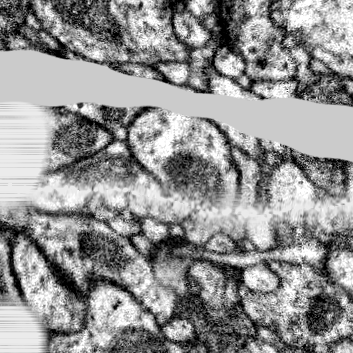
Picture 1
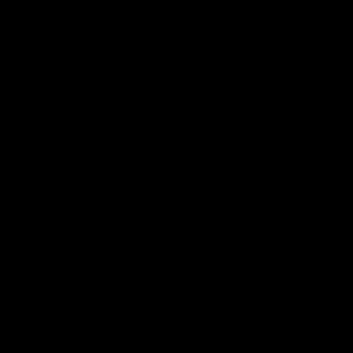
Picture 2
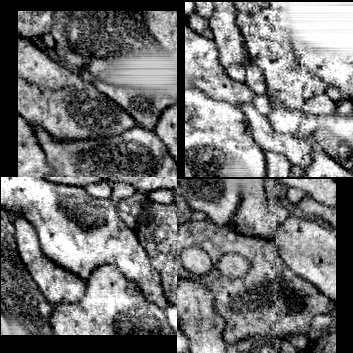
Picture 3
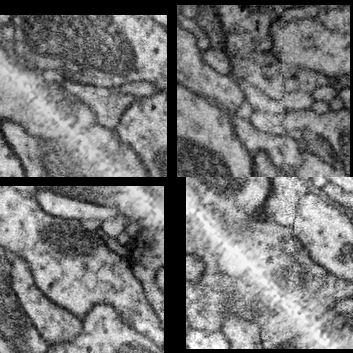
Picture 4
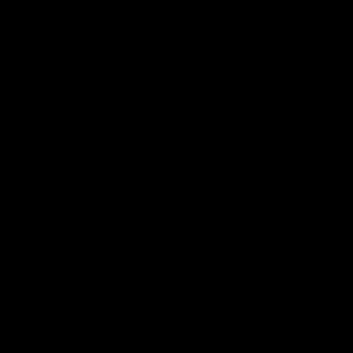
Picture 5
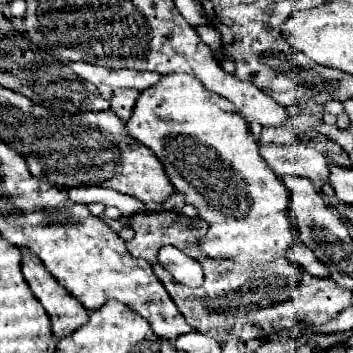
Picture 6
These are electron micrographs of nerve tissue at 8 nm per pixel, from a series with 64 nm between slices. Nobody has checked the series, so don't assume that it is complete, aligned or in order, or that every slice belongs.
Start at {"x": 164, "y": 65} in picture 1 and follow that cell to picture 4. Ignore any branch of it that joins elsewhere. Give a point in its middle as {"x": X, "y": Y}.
{"x": 143, "y": 89}

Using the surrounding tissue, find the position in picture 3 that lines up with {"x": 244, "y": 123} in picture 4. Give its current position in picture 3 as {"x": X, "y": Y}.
{"x": 264, "y": 127}

